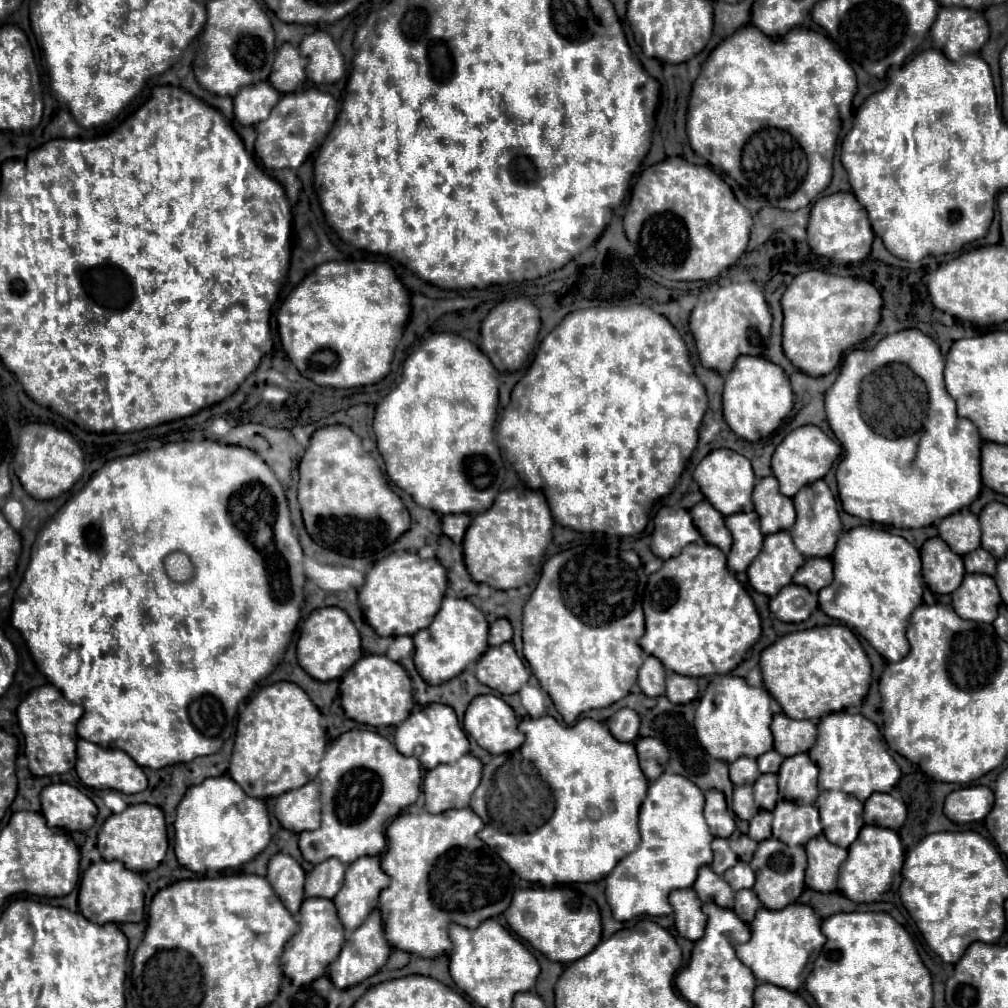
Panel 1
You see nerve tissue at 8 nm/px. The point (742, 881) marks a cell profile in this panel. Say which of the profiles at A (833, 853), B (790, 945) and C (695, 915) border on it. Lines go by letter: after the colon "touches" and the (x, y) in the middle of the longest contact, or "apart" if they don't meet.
A: apart
B: apart
C: apart

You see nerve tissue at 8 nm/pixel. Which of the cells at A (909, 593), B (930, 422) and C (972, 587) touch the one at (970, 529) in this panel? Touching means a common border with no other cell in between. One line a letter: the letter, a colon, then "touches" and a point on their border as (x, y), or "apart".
A: apart
B: touches (952, 513)
C: apart

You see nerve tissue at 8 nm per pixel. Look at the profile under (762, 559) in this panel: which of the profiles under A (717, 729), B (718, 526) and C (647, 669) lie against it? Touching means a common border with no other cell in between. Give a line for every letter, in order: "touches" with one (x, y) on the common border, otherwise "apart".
A: apart
B: apart
C: apart

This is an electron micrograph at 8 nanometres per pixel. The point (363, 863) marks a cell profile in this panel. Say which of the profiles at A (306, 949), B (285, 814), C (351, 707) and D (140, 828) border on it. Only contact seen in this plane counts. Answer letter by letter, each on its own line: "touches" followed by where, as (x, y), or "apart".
A: touches (338, 917)
B: apart
C: apart
D: apart

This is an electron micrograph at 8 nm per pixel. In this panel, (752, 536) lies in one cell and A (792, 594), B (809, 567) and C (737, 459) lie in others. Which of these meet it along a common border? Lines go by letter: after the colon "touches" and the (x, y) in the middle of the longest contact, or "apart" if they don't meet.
A: apart
B: apart
C: touches (739, 512)

